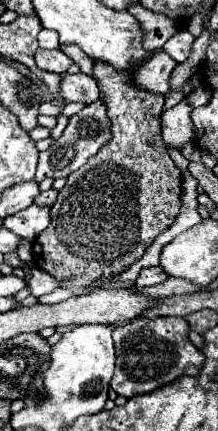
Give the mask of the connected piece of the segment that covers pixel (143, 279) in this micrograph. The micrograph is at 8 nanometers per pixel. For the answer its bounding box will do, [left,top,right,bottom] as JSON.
[135,266,165,286]

